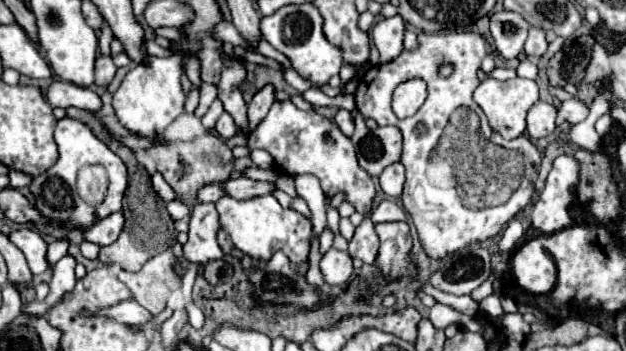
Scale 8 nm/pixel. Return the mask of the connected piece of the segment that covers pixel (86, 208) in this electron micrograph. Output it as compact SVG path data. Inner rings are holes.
M65 117L65 119L57 121L55 143L57 143L57 149L59 149L57 161L43 175L33 177L33 181L29 185L29 191L35 197L35 209L45 219L49 219L51 225L59 225L59 227L63 227L67 231L89 229L91 225L95 225L95 221L99 221L99 219L103 219L103 217L107 217L111 213L121 211L123 193L125 193L125 187L127 187L127 169L125 169L123 161L103 141L99 141L83 123L79 123L77 119L71 119L71 117ZM83 165L103 165L107 169L109 189L107 189L105 201L101 205L97 205L97 207L87 205L77 195L75 177L77 177L77 171Z

